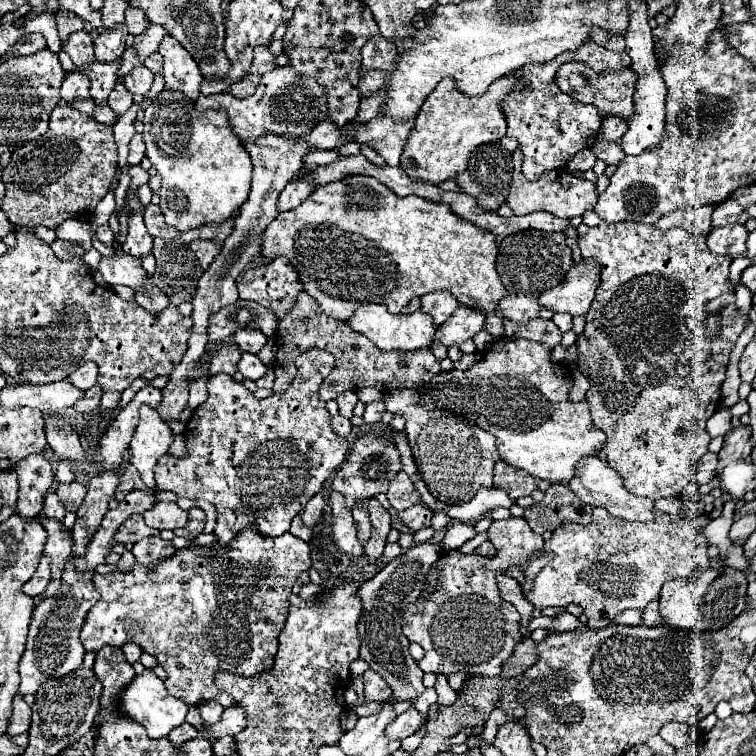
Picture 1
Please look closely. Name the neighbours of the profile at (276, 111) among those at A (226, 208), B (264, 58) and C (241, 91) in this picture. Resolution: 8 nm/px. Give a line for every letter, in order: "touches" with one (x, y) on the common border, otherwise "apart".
A: touches (213, 109)
B: touches (268, 71)
C: touches (248, 95)

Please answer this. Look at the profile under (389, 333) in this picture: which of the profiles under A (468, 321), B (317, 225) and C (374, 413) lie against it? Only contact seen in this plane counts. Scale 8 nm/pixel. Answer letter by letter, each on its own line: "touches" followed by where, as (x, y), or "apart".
A: touches (436, 333)
B: touches (375, 302)
C: apart

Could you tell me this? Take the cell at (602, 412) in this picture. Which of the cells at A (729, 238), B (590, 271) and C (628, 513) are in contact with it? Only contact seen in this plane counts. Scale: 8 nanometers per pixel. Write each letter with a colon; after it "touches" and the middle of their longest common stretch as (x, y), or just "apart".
A: touches (707, 244)
B: touches (598, 283)
C: touches (621, 479)

